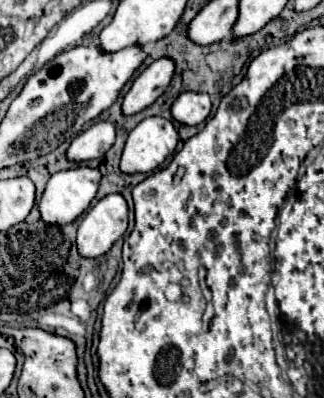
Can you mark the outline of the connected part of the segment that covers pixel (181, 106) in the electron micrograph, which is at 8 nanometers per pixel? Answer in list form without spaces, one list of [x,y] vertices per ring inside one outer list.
[[[183,92],[171,106],[173,120],[187,126],[197,126],[207,120],[211,112],[211,100],[209,94],[203,92]]]

